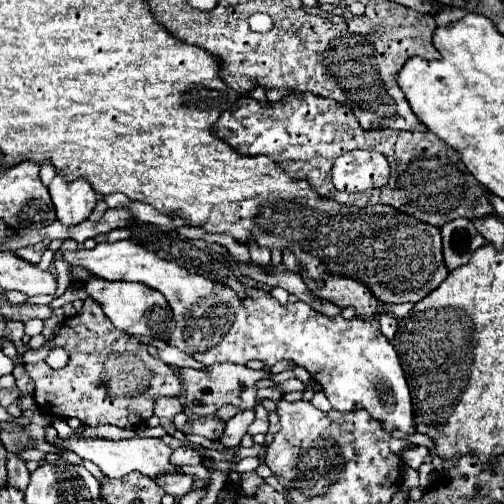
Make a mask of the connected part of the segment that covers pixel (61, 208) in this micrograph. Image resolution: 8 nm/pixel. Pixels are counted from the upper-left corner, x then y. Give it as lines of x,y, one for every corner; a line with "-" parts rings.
57,174
51,182
49,194
55,204
57,220
65,226
75,226
87,220
97,204
97,194
87,182
65,182
61,174

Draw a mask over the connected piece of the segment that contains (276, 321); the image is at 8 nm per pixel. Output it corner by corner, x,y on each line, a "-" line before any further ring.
133,240
103,242
93,250
65,252
65,260
85,266
105,280
137,280
159,290
167,298
177,320
169,344
191,354
205,366
215,362
247,364
249,360
261,360
267,366
275,366
279,360
289,360
311,372
333,410
349,412
363,408
379,422
397,426
401,434
413,432
409,386
399,356
393,344
381,334
375,316
345,320
339,314
327,318
299,300
283,306
261,288
247,288
245,296
239,296
229,286
191,274
183,266
159,258

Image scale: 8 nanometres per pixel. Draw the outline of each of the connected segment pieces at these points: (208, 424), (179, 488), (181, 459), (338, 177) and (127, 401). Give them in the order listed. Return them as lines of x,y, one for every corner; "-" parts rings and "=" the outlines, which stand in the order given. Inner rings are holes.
211,414
211,416
191,416
183,428
183,434
199,434
209,440
219,440
225,430
225,422
=
159,474
155,478
157,486
161,486
167,494
173,494
173,496
185,496
187,492
191,492
191,486
193,486
193,476
187,476
187,474
=
181,446
181,448
173,450
171,462
175,466
185,466
185,464
195,466
195,464
201,464
201,454
195,448
191,448
191,446
=
353,150
335,160
333,184
343,192
363,192
389,182
389,162
381,152
=
87,298
83,302
83,310
77,316
65,318
57,336
49,344
45,344
37,350
41,350
41,360
43,360
41,364
45,366
47,374
39,382
33,380
35,382
35,394
33,394
35,402
47,414
53,414
59,418
75,416
85,426
101,426
101,424
113,424
113,426
121,426
121,428
143,426
153,416
153,406
155,406
157,396
179,396
181,394
181,380
177,378
175,370
171,366
167,366
165,362
149,356
147,346
141,344
137,338
127,336
125,332
119,332
109,322
109,318
105,318
101,306
93,298
-
57,346
61,346
69,352
69,364
61,370
49,368
47,362
43,360
47,356
47,352

